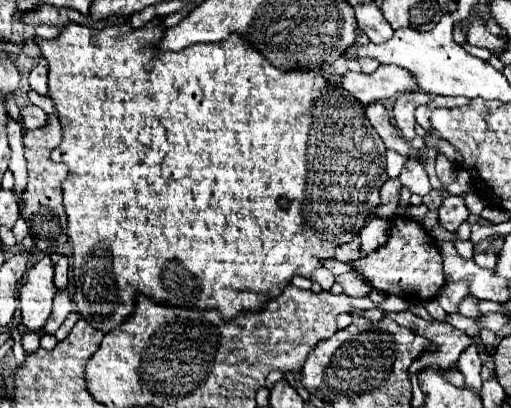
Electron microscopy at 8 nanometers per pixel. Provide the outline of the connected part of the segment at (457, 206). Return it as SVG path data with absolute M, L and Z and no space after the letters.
M449 194L441 208L439 208L439 220L441 220L441 226L449 232L455 232L459 228L461 222L465 222L469 216L469 210L465 206L465 200L463 196L453 196Z

